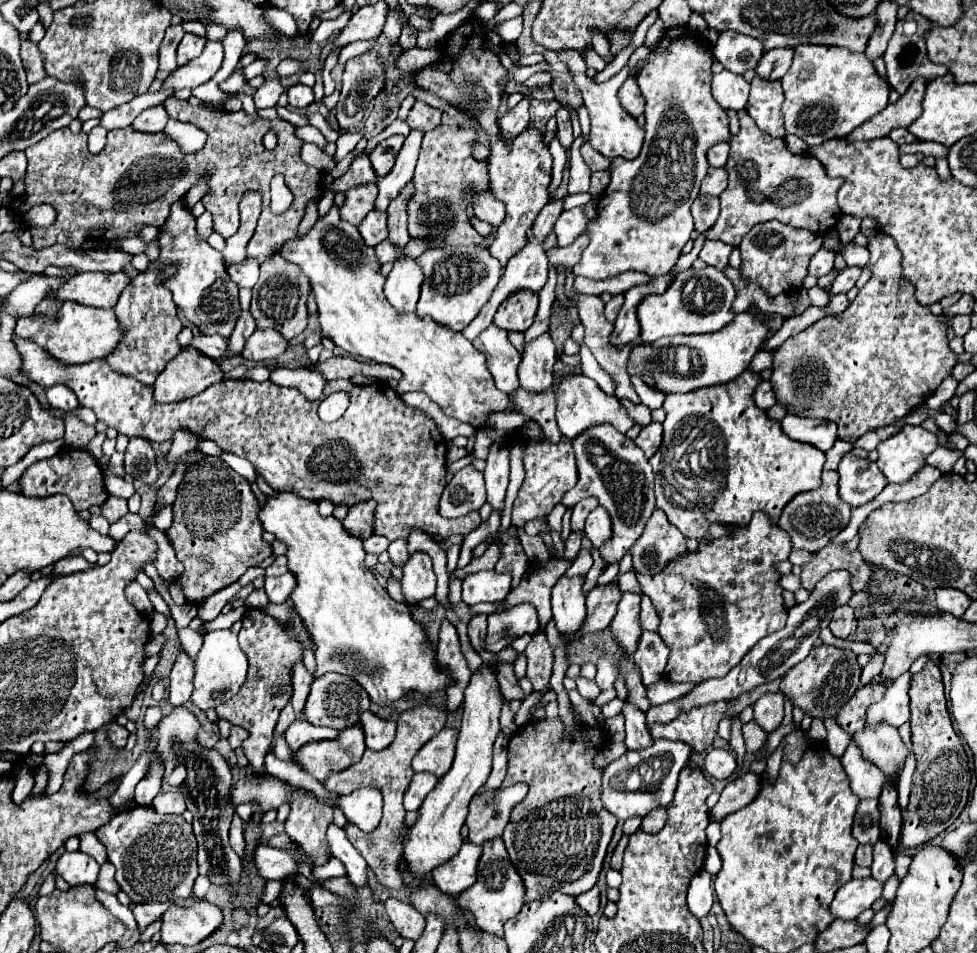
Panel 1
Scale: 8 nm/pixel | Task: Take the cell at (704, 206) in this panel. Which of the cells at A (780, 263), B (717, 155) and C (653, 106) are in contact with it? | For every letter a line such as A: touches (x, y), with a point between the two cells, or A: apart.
A: apart
B: apart
C: touches (690, 211)

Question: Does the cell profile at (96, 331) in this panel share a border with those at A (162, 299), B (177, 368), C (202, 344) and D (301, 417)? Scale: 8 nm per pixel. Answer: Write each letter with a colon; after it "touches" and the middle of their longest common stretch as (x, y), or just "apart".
A: touches (122, 334)
B: apart
C: apart
D: touches (53, 355)

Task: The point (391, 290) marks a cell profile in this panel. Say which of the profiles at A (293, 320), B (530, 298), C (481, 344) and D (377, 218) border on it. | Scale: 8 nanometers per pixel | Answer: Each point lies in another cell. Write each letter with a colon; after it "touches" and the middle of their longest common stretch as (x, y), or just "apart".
A: apart
B: apart
C: apart
D: apart

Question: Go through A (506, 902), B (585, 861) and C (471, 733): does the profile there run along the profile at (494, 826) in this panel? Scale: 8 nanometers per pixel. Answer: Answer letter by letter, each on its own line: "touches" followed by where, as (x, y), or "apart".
A: touches (491, 840)
B: touches (517, 803)
C: touches (468, 808)

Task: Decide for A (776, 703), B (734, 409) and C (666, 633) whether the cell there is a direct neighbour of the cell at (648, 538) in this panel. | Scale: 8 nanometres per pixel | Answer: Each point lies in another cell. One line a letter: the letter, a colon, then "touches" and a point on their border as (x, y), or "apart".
A: apart
B: touches (671, 523)
C: touches (664, 568)

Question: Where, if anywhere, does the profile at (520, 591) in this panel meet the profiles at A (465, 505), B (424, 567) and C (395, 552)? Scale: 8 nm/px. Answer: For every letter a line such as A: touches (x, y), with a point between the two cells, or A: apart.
A: apart
B: apart
C: apart

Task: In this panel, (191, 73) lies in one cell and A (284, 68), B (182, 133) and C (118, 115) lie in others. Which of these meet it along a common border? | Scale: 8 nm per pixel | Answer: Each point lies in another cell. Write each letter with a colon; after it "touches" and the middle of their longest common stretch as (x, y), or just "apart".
A: apart
B: apart
C: touches (169, 88)

